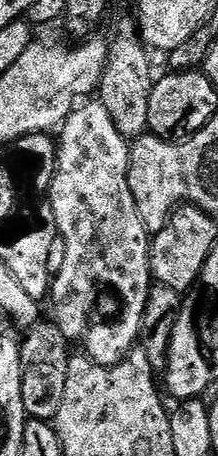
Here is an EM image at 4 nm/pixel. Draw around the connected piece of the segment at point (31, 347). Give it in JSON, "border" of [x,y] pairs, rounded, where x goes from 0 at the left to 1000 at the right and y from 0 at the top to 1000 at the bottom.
{"border":[[[220,700],[106,732],[110,748],[87,750],[92,803],[101,805],[101,884],[115,908],[156,923],[252,925],[266,893],[284,893],[284,866],[303,866],[303,831],[321,816],[312,800],[317,759],[284,726]]]}

